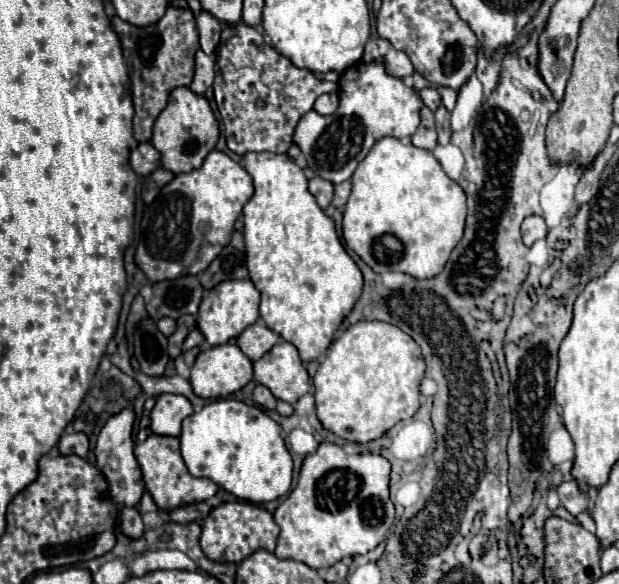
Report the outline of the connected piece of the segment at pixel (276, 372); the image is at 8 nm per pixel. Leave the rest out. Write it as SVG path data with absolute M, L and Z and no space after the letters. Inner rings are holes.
M287 341L277 343L259 361L255 361L253 373L255 381L269 387L273 397L291 405L309 391L309 375L297 349Z

